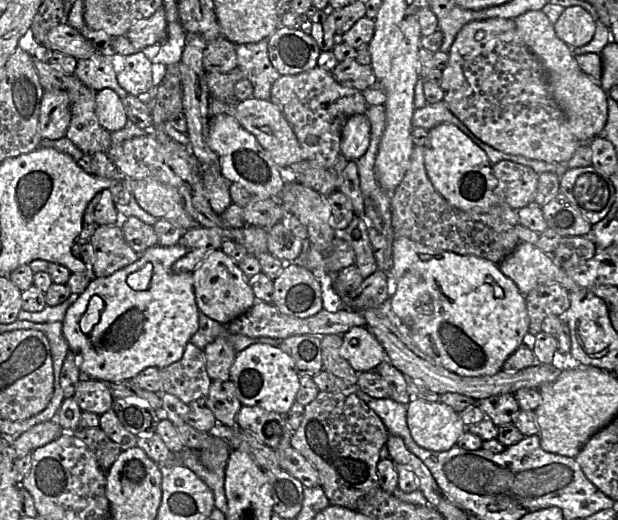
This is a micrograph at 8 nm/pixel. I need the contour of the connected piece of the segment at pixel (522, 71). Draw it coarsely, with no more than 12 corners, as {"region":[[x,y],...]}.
{"region":[[514,19],[465,24],[440,82],[475,136],[567,163],[582,142]]}

